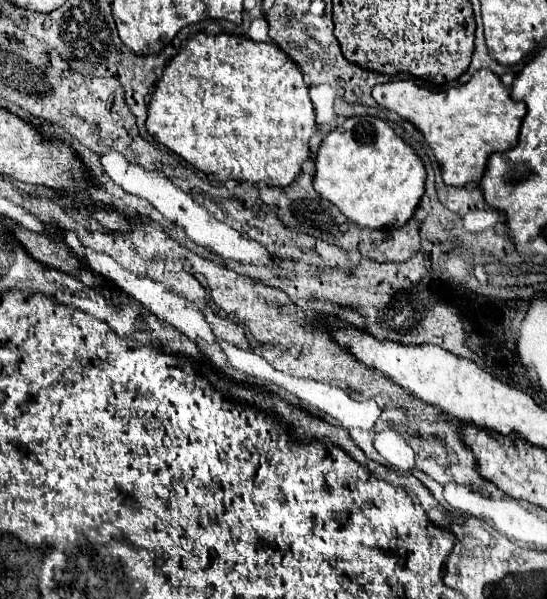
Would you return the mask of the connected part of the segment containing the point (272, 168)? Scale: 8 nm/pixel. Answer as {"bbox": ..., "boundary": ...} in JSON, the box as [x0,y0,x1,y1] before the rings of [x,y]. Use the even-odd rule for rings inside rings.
{"bbox":[147,32,317,186],"boundary":[[[201,32],[201,34],[197,34],[197,38],[191,38],[187,42],[187,48],[181,50],[175,58],[171,58],[171,62],[163,70],[163,76],[157,80],[153,98],[149,102],[149,116],[147,116],[147,132],[157,142],[161,142],[165,148],[175,152],[183,160],[187,160],[191,166],[205,172],[209,180],[215,180],[215,182],[227,182],[227,180],[247,182],[247,180],[251,180],[253,184],[267,184],[267,186],[289,186],[295,180],[295,176],[301,172],[303,162],[309,158],[309,140],[315,134],[315,128],[317,126],[315,126],[313,104],[309,100],[309,86],[303,82],[303,76],[301,76],[299,68],[291,62],[291,58],[273,44],[253,42],[251,38],[237,36],[237,34]]]}

